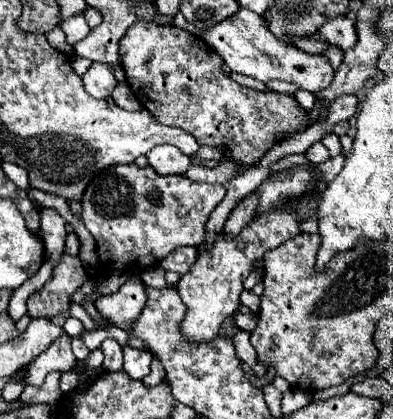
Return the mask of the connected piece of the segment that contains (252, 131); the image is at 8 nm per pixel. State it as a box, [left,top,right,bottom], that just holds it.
[121,22,309,164]

